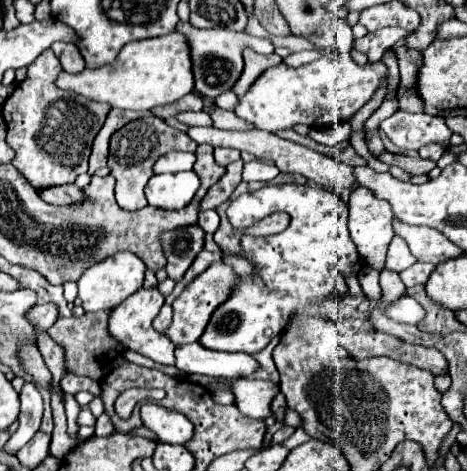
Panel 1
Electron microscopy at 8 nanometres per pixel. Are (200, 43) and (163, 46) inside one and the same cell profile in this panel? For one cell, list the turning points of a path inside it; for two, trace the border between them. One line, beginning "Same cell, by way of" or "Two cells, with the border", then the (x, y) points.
Two cells, with the border (176, 31), (180, 32), (181, 34), (184, 34), (187, 37), (189, 46), (191, 47), (194, 87)

